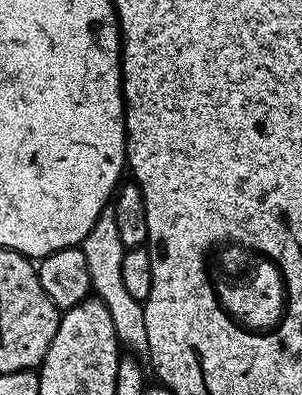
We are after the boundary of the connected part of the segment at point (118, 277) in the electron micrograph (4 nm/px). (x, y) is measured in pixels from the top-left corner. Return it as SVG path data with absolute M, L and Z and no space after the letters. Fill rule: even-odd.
M108 206L99 213L99 221L91 225L91 233L79 244L83 257L87 257L87 273L91 277L91 291L96 298L107 305L107 313L111 313L111 321L115 324L118 344L126 352L141 357L148 352L147 321L143 303L131 297L123 285L122 264L127 248L119 238L119 228L115 226L115 209Z

